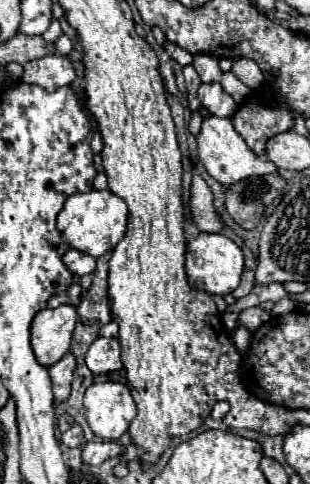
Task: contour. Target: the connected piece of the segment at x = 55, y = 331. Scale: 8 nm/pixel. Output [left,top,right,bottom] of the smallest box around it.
[30,304,78,366]

